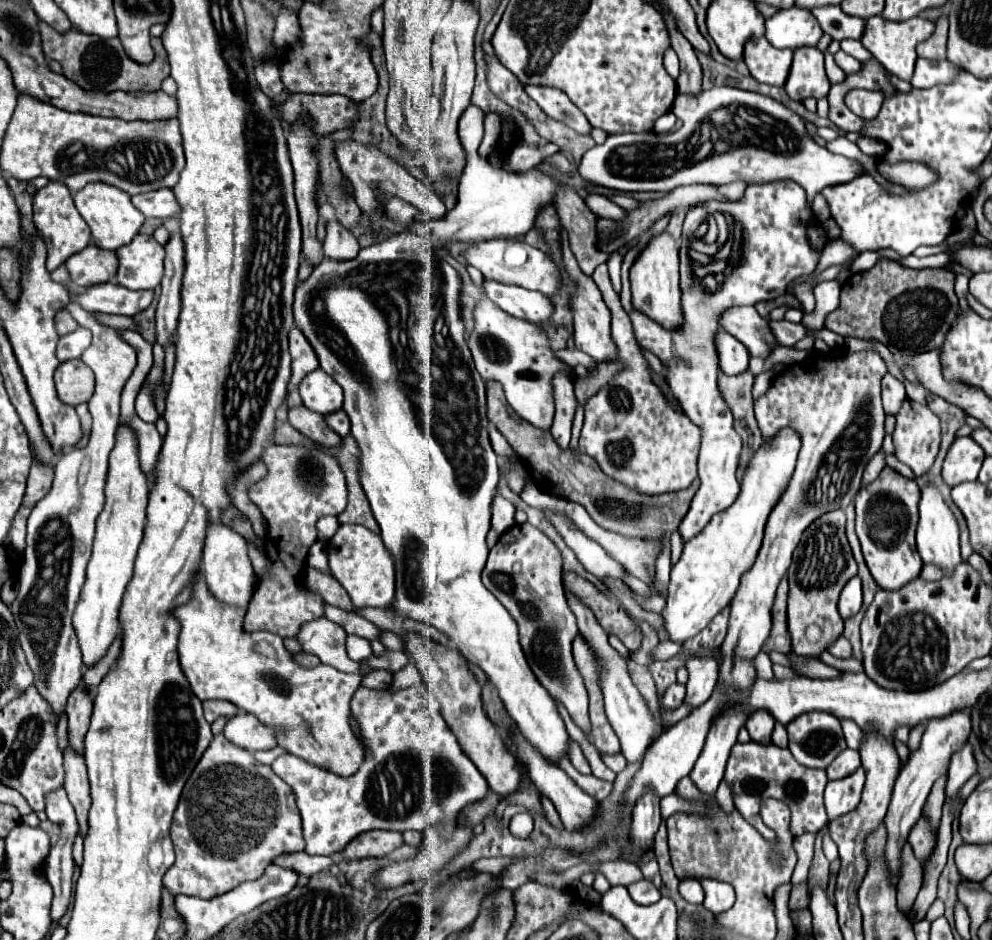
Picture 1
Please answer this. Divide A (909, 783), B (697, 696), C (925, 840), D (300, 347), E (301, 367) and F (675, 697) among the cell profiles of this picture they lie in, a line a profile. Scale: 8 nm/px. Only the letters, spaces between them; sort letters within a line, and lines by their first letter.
A
B
C
D E
F

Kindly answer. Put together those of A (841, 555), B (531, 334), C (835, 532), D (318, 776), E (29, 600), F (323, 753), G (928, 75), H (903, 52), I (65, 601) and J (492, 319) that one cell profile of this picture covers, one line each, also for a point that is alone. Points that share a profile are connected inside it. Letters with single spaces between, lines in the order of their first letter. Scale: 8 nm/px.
A C
B J
D
E I
F
G
H

